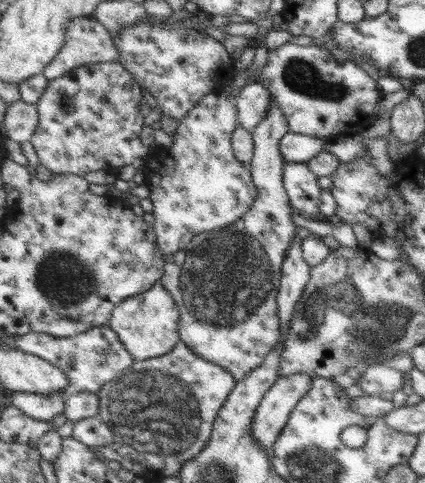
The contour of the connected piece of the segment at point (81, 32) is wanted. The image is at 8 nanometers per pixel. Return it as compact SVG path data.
M75 18L69 22L67 38L57 57L42 72L50 81L89 63L118 62L119 49L107 28L96 19Z

